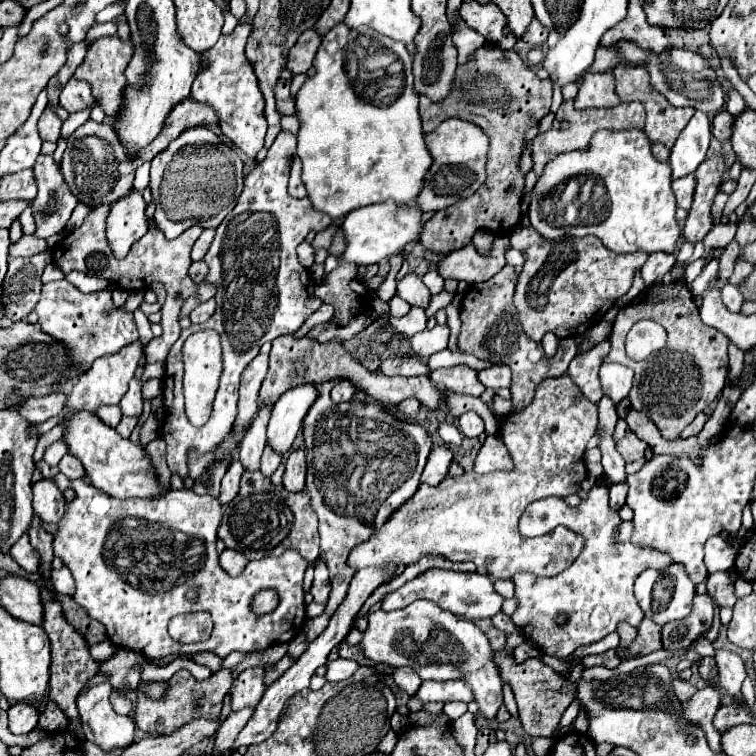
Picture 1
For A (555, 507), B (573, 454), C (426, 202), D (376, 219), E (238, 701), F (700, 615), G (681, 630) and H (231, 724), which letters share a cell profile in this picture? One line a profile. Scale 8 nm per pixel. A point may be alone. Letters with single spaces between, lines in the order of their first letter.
A
B
C
D
E
F G
H

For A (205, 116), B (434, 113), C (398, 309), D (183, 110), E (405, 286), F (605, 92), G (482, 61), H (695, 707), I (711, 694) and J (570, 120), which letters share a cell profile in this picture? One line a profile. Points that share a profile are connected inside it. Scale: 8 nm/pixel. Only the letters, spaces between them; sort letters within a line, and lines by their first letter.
A D
B G
C
E
F
H I
J

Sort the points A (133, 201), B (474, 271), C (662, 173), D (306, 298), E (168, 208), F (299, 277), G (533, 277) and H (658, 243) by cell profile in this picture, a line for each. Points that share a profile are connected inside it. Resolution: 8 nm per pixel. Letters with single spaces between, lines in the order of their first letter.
A
B
C H
D F
E
G

